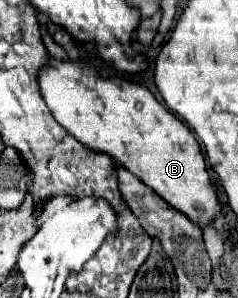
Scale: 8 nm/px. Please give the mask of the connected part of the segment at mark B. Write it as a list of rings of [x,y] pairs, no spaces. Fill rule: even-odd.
[[[52,57],[46,67],[42,67],[38,83],[54,119],[82,145],[116,159],[124,169],[134,173],[144,185],[158,193],[172,209],[186,215],[194,225],[204,229],[214,221],[214,217],[218,217],[222,205],[218,201],[216,189],[210,183],[206,161],[196,137],[176,115],[164,109],[164,105],[160,105],[146,87],[120,77],[102,77],[98,69],[84,61],[56,61]]]

